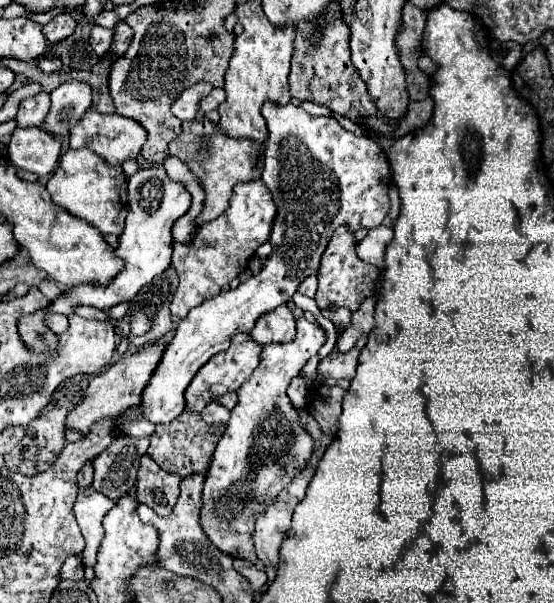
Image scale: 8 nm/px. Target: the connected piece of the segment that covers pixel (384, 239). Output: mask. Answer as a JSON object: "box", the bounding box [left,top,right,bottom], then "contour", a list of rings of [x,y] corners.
{"box":[358,225,394,269],"contour":[[[388,225],[370,229],[368,235],[358,243],[358,255],[366,263],[370,263],[378,269],[384,269],[384,255],[386,255],[386,247],[392,241],[392,237],[394,237],[394,233],[392,233],[392,227],[388,227]]]}

